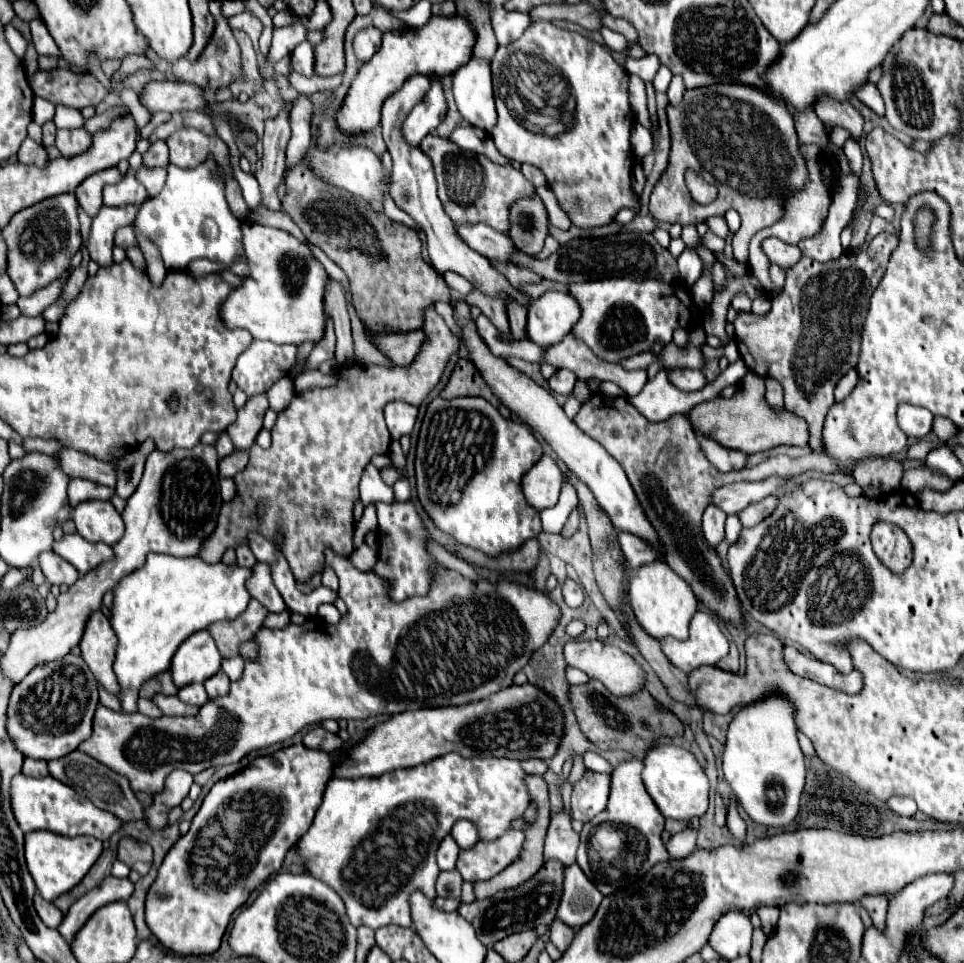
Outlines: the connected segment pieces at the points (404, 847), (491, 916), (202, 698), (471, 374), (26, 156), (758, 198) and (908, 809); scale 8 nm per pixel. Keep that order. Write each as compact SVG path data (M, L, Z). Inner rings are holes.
M448 753L444 757L436 757L436 761L428 761L428 765L416 765L412 769L396 769L396 773L384 773L384 777L360 777L360 779L330 779L328 785L326 785L326 791L324 791L324 797L322 797L322 803L316 811L316 817L314 817L314 823L310 825L310 829L300 837L300 841L294 845L294 851L296 855L300 857L302 861L302 867L306 873L310 873L312 877L324 881L326 885L330 885L340 897L342 901L346 903L346 911L348 911L348 917L352 921L354 927L370 927L370 929L378 929L378 927L384 927L384 925L400 925L400 927L410 927L412 925L412 919L410 919L410 905L408 905L408 897L420 889L428 899L434 899L436 897L436 877L438 877L438 863L436 863L436 849L440 845L440 841L450 833L452 825L458 821L458 819L470 819L478 825L478 831L480 831L480 839L496 839L500 837L504 831L510 829L510 823L512 819L520 817L530 799L528 799L528 791L524 787L524 771L520 767L520 761L508 758L495 758L495 757L474 757L464 758L460 757L458 753Z
M548 861L532 879L528 879L520 887L496 893L494 897L488 897L488 899L460 903L458 913L468 923L472 923L472 927L480 935L480 941L488 947L492 947L496 941L500 941L512 933L532 929L538 923L550 925L550 921L556 917L556 909L558 909L560 895L562 895L562 871L564 871L564 865L560 861Z
M192 683L192 685L186 685L184 689L178 691L178 697L188 703L188 705L196 705L196 707L202 707L208 703L208 693L204 693L204 685L200 683Z
M460 359L458 361L448 385L440 393L440 397L444 397L444 399L456 399L456 397L464 397L464 395L484 397L486 401L496 405L496 409L502 413L502 417L510 419L508 407L504 407L502 401L490 391L490 387L484 383L480 373L476 373L476 367L468 359Z
M26 137L26 139L24 139L24 143L20 145L18 161L28 163L28 165L32 163L32 165L36 165L36 167L44 167L44 165L46 165L46 161L50 161L50 157L48 157L48 153L46 153L44 145L34 143L30 137Z
M706 85L688 89L684 101L676 107L668 105L666 109L670 121L670 135L672 135L672 151L670 151L670 165L664 177L656 183L652 191L652 215L658 221L680 223L680 225L698 225L704 223L712 215L724 215L728 209L736 209L742 217L742 227L732 239L732 247L740 245L746 247L750 235L758 229L770 227L780 221L784 215L784 201L800 191L808 183L808 167L806 161L800 157L798 137L792 123L792 115L780 101L762 89L750 85ZM694 169L702 179L718 187L718 197L710 205L700 205L692 201L684 185L684 173Z
M890 797L886 801L898 815L904 815L904 817L910 817L916 813L916 803L908 797Z

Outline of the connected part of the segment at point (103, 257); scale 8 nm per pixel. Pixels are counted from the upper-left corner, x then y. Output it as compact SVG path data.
M102 207L100 213L92 219L92 229L88 237L88 251L92 261L100 267L114 265L112 249L114 249L114 233L120 227L126 227L136 217L136 207Z

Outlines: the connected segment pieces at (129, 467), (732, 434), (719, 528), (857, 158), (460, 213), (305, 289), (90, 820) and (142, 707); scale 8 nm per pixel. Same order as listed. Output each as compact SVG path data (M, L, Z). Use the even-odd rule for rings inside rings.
M144 443L138 451L134 453L128 453L124 461L120 461L118 465L118 483L116 483L116 493L122 497L122 499L128 499L138 483L140 483L140 477L142 477L142 471L144 471L144 461L148 457L152 449L148 449Z
M748 371L744 375L744 379L738 383L738 389L730 399L716 397L712 401L700 403L688 413L688 419L696 431L706 433L712 439L716 439L720 445L742 451L742 453L768 451L778 445L806 447L808 423L802 417L796 417L796 413L792 413L788 409L784 409L784 413L776 413L764 401L762 387L764 387L764 381L760 381L760 377L756 373Z
M708 505L704 515L702 515L702 531L706 541L716 547L722 539L724 539L724 521L726 521L726 513L716 507L716 505Z
M850 138L846 141L843 151L852 167L852 174L860 178L863 167L863 153L860 145Z
M426 135L420 143L420 149L424 151L424 155L430 157L434 165L434 175L438 181L438 197L444 205L444 211L456 225L484 223L492 229L508 231L510 203L534 193L534 187L512 165L496 165L482 155L452 145L444 137Z
M244 221L242 259L248 263L248 275L242 277L242 283L232 287L228 297L220 303L222 323L228 329L246 329L258 341L272 341L278 345L320 341L326 327L326 271L308 245L282 229Z
M22 773L16 775L12 779L12 809L24 833L44 829L44 831L60 833L64 837L92 835L100 841L106 841L124 825L124 821L120 821L118 817L112 817L112 813L100 813L100 809L96 809L96 805L92 805L88 797L80 797L80 793L76 793L74 789L68 789L68 785L64 785L62 781L56 781L50 775L42 779L26 777Z
M139 698L138 711L152 719L157 719L163 716L158 707L148 699Z

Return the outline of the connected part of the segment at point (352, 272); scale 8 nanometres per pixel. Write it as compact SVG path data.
M304 161L286 173L282 211L346 273L356 315L370 331L416 331L422 327L426 307L434 301L450 301L450 287L444 277L426 259L422 263L422 243L414 229L376 213L362 197L320 181Z

